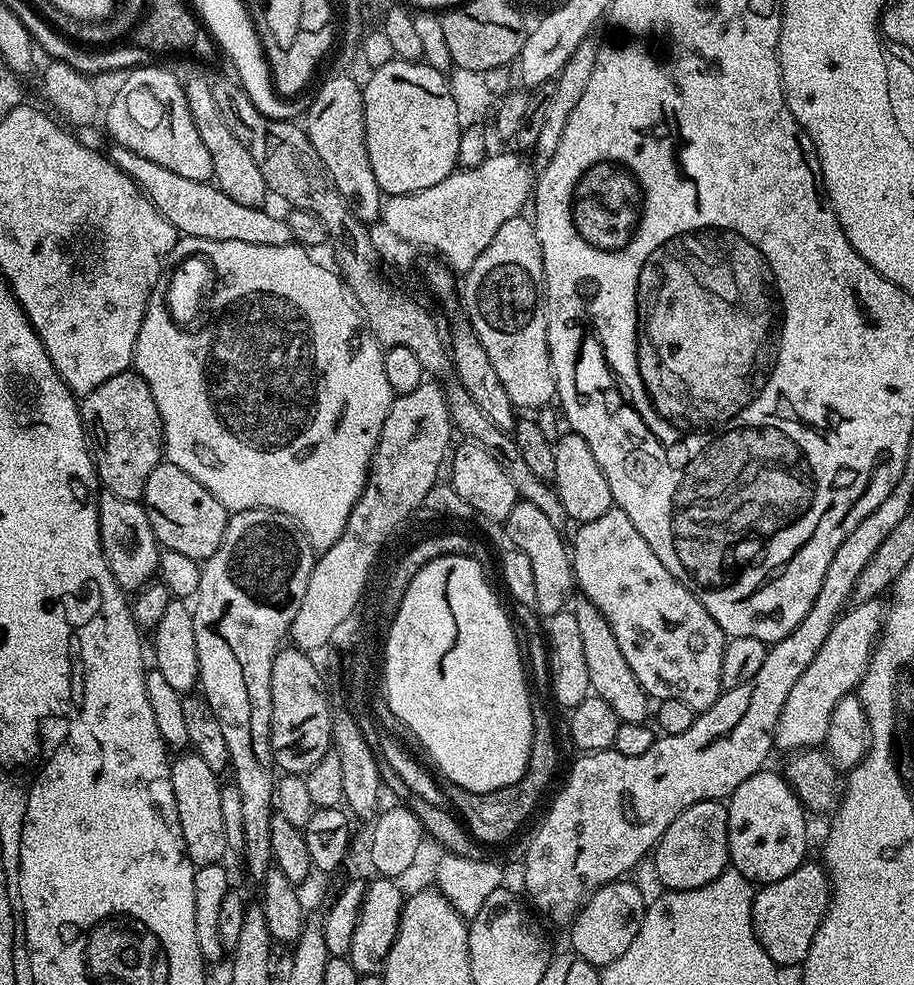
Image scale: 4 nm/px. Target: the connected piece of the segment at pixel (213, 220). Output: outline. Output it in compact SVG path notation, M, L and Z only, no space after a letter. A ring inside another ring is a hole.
M116 146L113 149L110 159L114 166L118 166L118 170L126 173L144 191L162 218L173 224L181 237L250 242L258 246L286 246L293 243L290 226L283 215L275 216L267 212L264 206L242 206L242 202L234 202L234 198L217 188L215 183L182 178L182 174L174 174L174 170L166 170L166 166L158 166L158 162L150 162L150 158L142 158L142 154L134 154L134 150L129 148Z

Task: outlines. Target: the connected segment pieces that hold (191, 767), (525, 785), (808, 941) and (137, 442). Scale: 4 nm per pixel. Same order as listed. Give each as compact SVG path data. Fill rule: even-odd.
M188 750L177 756L180 757L171 761L172 785L186 854L196 868L221 863L225 859L223 856L230 852L226 842L226 825L222 823L221 777L195 751Z
M536 706L532 710L532 749L522 778L493 792L467 792L465 788L449 787L447 790L449 798L452 799L451 807L481 844L500 844L503 840L510 839L519 830L520 823L535 810L540 795L547 790L555 772L556 736L552 733L552 720L546 709Z
M805 862L799 864L786 878L773 884L763 885L752 898L752 925L756 931L758 942L770 954L770 958L777 966L784 964L803 965L804 959L810 954L810 946L814 942L814 934L828 913L828 904L832 900L832 885L830 877L819 863Z
M135 370L114 374L114 378L106 378L102 386L83 397L79 406L80 420L84 423L84 434L88 437L92 462L96 466L96 475L101 485L118 498L140 500L146 490L146 478L150 478L154 466L161 463L164 450L164 427L154 402L154 394L150 394L150 386Z

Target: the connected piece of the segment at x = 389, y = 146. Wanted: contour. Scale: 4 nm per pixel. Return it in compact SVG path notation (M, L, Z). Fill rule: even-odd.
M393 58L368 76L362 88L366 150L385 197L438 186L442 178L457 171L462 127L452 89L445 73L419 60Z

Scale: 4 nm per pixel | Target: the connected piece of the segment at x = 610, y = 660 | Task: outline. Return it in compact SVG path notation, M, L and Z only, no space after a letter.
M582 594L573 599L570 610L574 614L574 622L578 622L578 631L582 637L582 651L586 653L586 671L590 673L590 689L595 695L602 698L602 702L610 705L610 710L618 714L621 722L626 724L643 724L649 719L650 697L644 692L630 668L622 649L618 646L618 639L614 636L614 630L610 622L605 620L600 609L591 604Z

